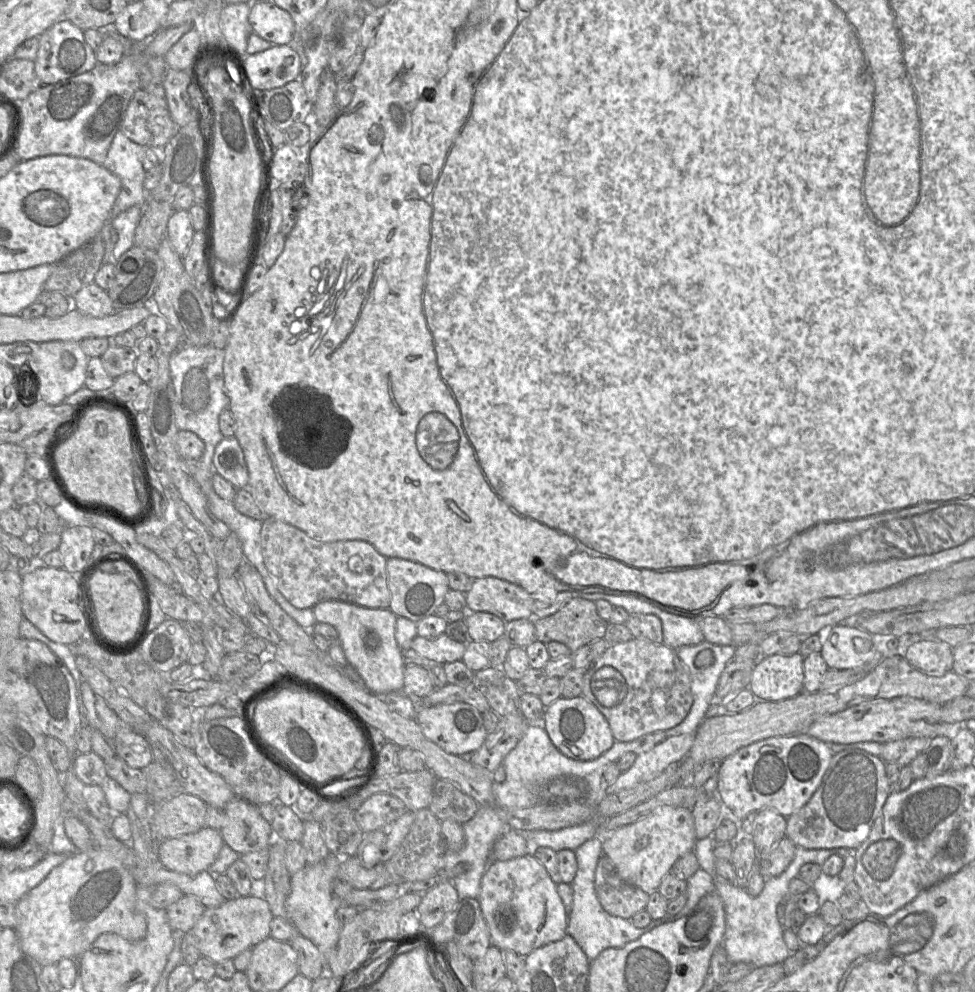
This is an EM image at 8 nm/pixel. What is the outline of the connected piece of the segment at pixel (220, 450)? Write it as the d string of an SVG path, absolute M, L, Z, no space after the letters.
M235 437L224 438L213 455L214 472L229 481L236 489L247 488L249 476L244 454Z

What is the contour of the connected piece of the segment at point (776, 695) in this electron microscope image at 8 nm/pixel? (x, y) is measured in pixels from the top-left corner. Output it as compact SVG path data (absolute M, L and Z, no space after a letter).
M774 654L764 656L754 667L748 689L757 701L782 701L800 694L804 684L804 656L795 654Z

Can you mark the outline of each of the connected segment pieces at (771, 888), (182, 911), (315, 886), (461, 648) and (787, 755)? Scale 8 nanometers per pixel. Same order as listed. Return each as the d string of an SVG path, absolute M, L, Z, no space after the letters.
M797 847L795 857L786 870L778 877L766 880L760 895L752 897L746 889L732 885L724 878L713 875L716 892L721 897L725 914L726 928L722 941L727 957L732 964L746 963L754 968L782 964L790 956L784 939L780 921L777 918L777 905L789 894L789 884L792 879L799 875L799 870L806 863L822 865L831 855L839 855L843 858L850 854L854 855L855 849L846 847L833 849L806 849Z
M183 895L181 899L167 909L167 917L173 931L177 934L185 934L192 930L205 909L194 896Z
M329 854L326 859L315 864L306 865L304 869L291 876L291 893L286 900L287 919L298 932L310 939L323 953L325 964L329 953L337 946L342 925L336 916L337 908L346 905L332 893L335 879L345 879L356 890L369 889L371 884L383 872L384 863L373 868L365 868L358 858L341 857Z
M445 633L437 638L425 638L417 635L411 644L411 648L419 655L438 664L462 660L466 646L467 643L453 640Z
M807 734L770 737L745 746L722 761L717 792L741 820L749 812L761 809L771 809L788 817L810 800L833 755L826 742Z

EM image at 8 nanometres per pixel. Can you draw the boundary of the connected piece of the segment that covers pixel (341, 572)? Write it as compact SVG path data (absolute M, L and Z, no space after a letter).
M275 518L262 522L265 566L283 596L296 608L308 609L325 600L340 600L367 608L389 608L387 557L363 540L321 542Z

